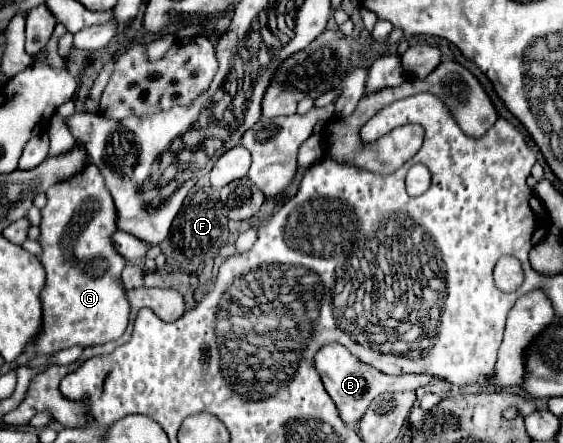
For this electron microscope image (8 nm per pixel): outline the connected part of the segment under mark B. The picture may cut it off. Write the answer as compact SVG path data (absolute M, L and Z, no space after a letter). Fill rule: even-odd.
M327 344L315 354L315 368L321 374L321 380L325 384L327 394L335 402L341 420L347 426L353 426L361 420L365 410L369 408L371 400L379 396L381 392L401 392L401 390L417 390L427 384L437 382L437 378L427 374L405 374L405 376L385 376L381 372L375 372L375 368L367 368L363 362L359 362L345 346L341 344Z

